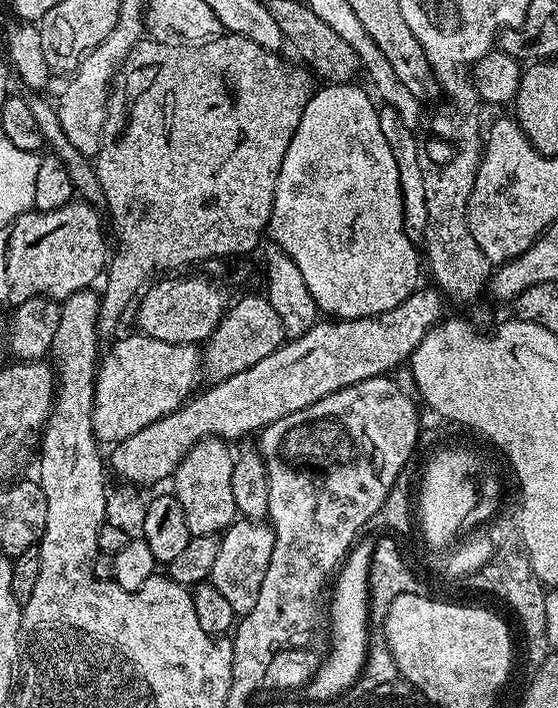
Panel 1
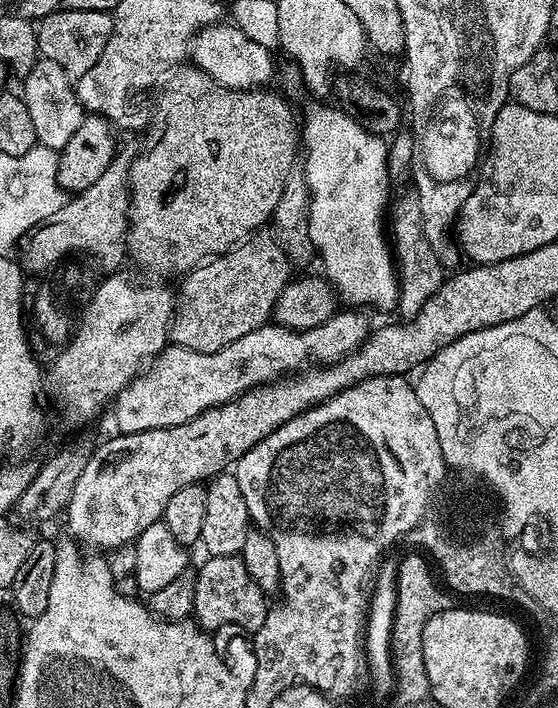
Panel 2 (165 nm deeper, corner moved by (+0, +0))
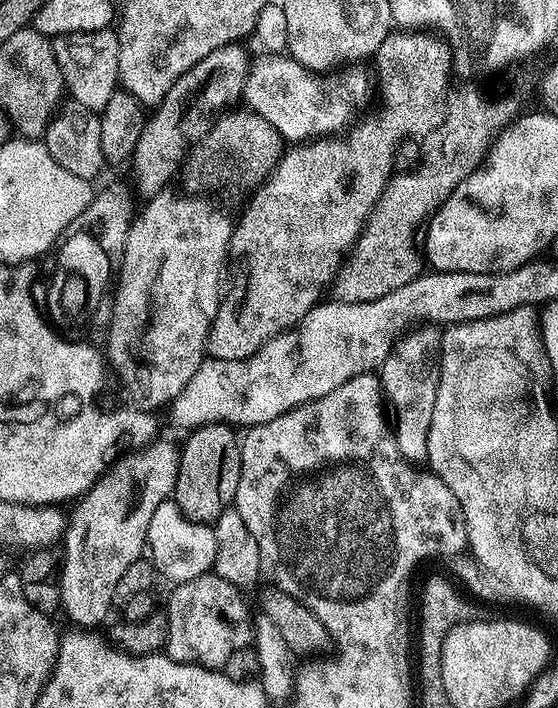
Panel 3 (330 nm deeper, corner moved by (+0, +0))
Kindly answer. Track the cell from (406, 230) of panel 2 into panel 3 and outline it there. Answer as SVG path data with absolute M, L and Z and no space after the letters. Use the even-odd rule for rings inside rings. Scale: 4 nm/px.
M431 322L413 327L401 335L380 365L380 384L394 416L428 416L428 412L434 414L434 402L438 402L440 385L441 335L441 329Z

